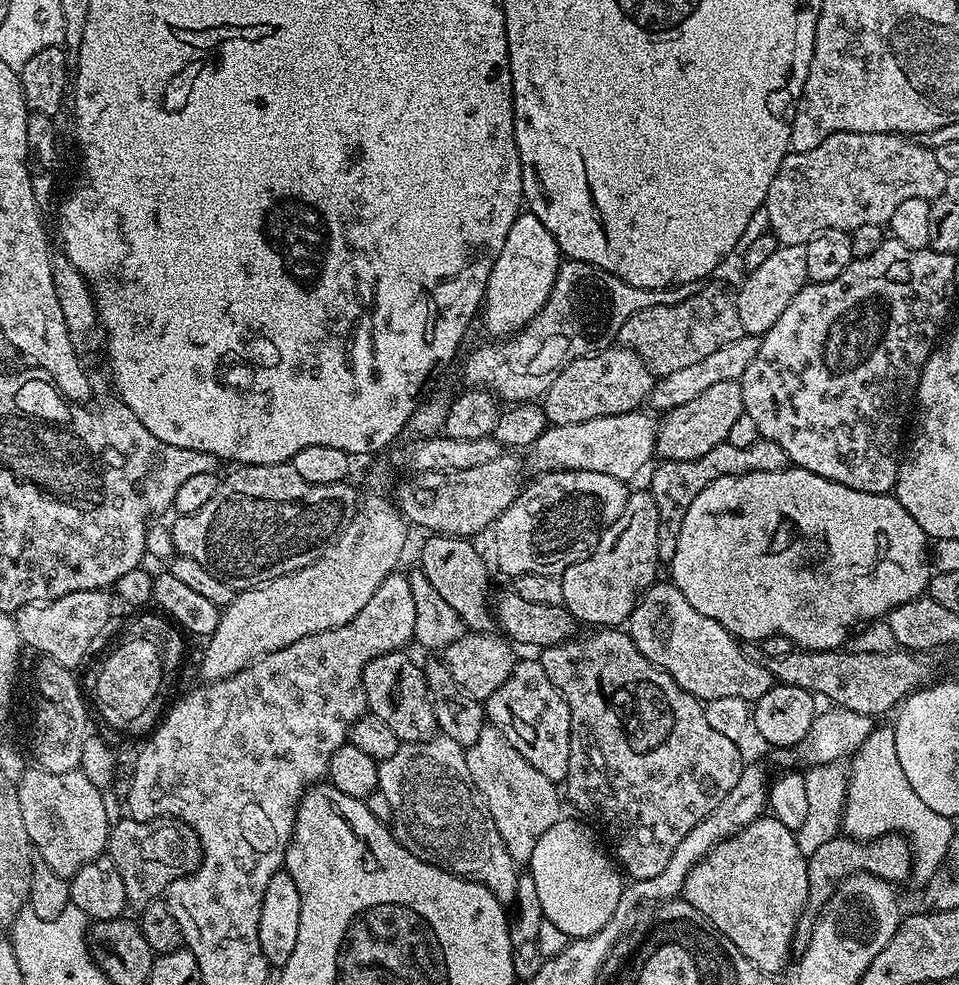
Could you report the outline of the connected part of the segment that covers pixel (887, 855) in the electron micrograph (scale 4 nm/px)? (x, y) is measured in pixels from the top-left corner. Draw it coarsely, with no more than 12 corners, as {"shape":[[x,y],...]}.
{"shape":[[841,834],[807,857],[813,913],[859,872],[908,880],[909,837]]}

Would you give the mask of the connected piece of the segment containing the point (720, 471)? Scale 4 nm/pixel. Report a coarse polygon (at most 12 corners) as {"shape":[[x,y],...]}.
{"shape":[[714,446],[702,458],[651,469],[661,533],[679,532],[690,502],[710,482],[747,472],[781,472],[786,450]]}

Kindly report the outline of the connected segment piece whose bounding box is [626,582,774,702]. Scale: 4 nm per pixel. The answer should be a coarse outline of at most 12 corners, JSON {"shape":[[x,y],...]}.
{"shape":[[657,582],[634,646],[701,702],[755,702],[774,679],[737,637]]}

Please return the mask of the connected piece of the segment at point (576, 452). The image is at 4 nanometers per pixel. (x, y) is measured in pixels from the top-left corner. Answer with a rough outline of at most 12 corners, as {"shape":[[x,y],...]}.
{"shape":[[644,410],[545,427],[544,470],[632,482],[653,463]]}

